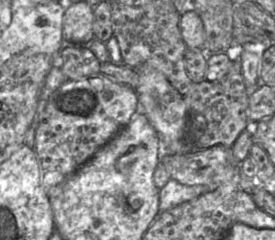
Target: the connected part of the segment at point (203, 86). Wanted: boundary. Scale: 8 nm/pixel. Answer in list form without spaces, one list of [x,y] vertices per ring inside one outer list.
[[[240,58],[233,60],[229,72],[219,80],[193,83],[183,96],[186,103],[186,140],[189,149],[201,150],[215,145],[232,147],[245,129],[251,129],[252,123],[247,117],[249,90],[247,90],[241,71]]]

